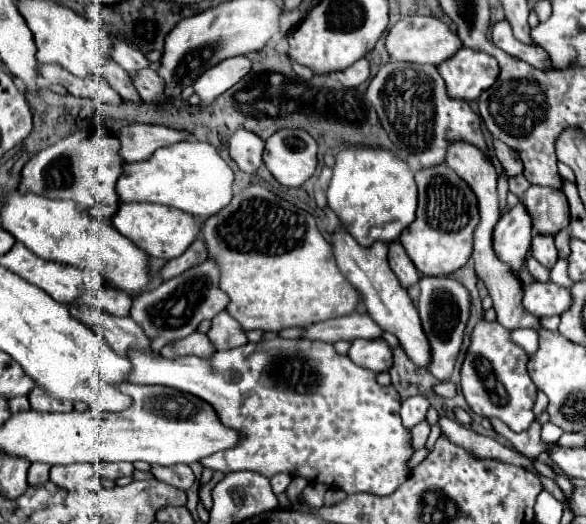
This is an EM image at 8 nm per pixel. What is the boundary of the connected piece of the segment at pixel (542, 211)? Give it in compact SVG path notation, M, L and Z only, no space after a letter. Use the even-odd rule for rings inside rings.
M531 185L523 195L523 203L537 233L555 235L569 225L569 203L561 189Z

